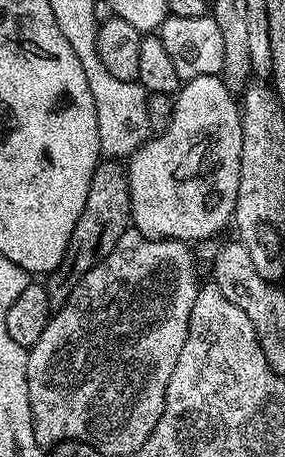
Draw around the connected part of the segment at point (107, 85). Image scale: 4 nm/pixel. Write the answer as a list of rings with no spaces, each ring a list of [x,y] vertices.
[[[85,47],[80,50],[81,62],[91,87],[91,99],[95,99],[95,115],[99,123],[99,147],[109,159],[128,159],[149,140],[151,132],[147,119],[148,96],[137,81],[120,81],[111,75],[103,65],[93,65],[96,48]]]

